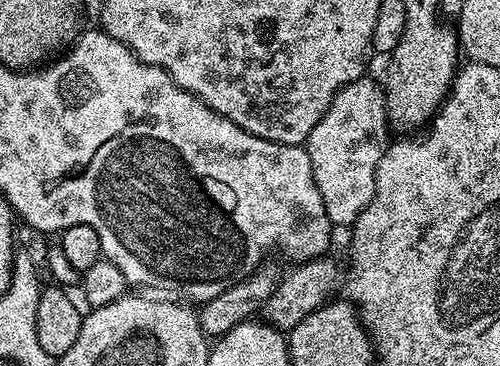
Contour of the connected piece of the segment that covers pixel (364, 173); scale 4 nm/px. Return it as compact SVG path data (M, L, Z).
M370 79L352 81L337 92L323 119L311 131L307 148L315 187L323 195L327 215L335 227L352 227L375 195L375 171L383 159L385 146L390 144L391 122L385 111L382 86Z

